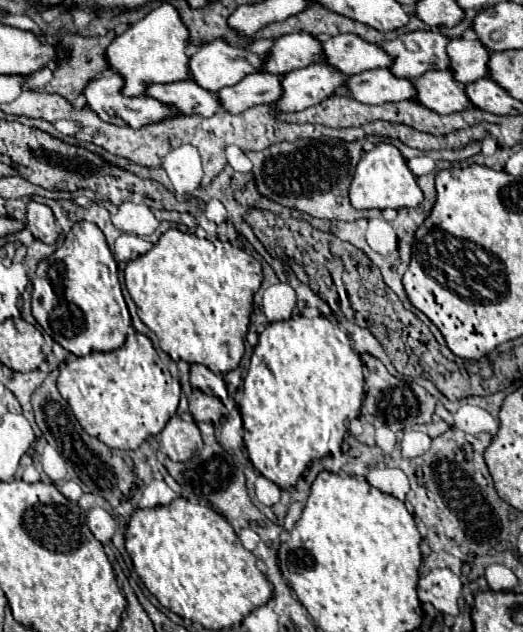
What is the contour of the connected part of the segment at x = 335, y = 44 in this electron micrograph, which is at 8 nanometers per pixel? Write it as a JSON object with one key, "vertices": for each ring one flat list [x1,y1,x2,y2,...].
{"vertices":[[339,34,323,42,325,44,325,62,337,64,347,76,361,74,373,68,393,66,393,58,379,46,371,44,355,34]]}

